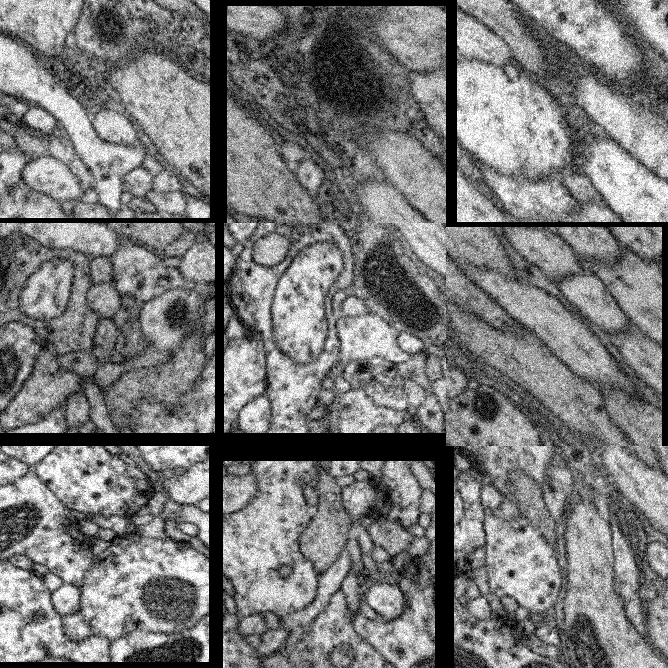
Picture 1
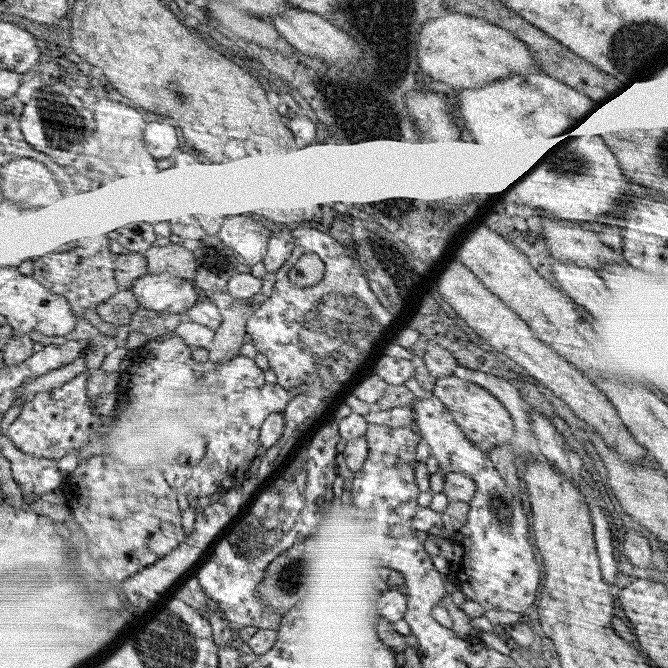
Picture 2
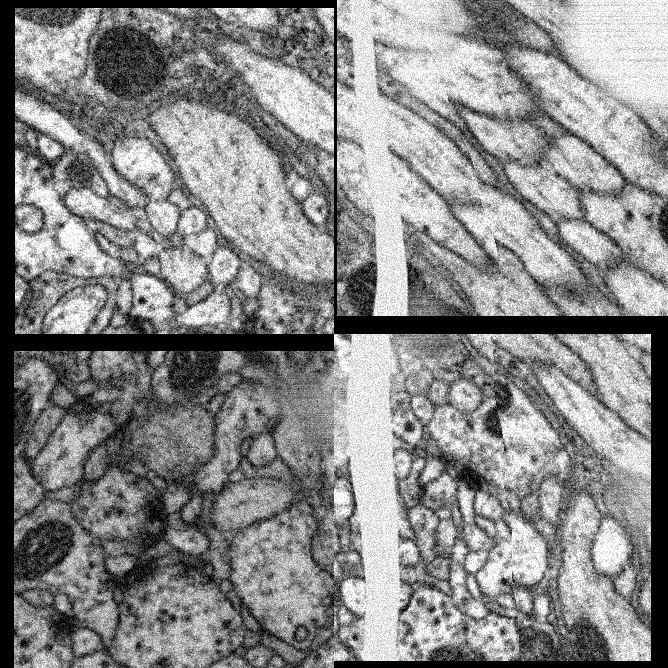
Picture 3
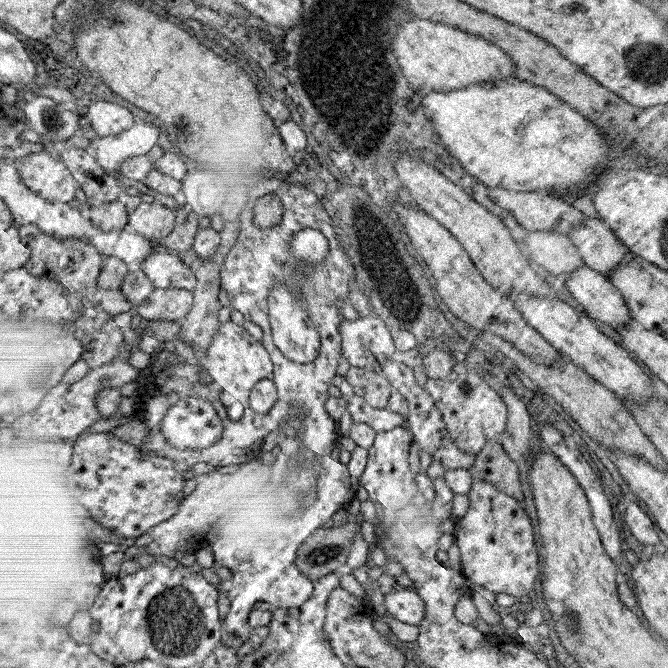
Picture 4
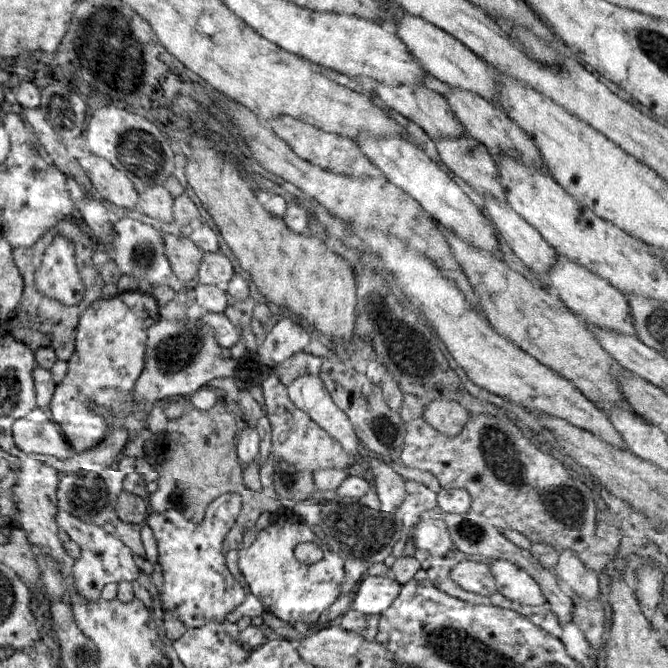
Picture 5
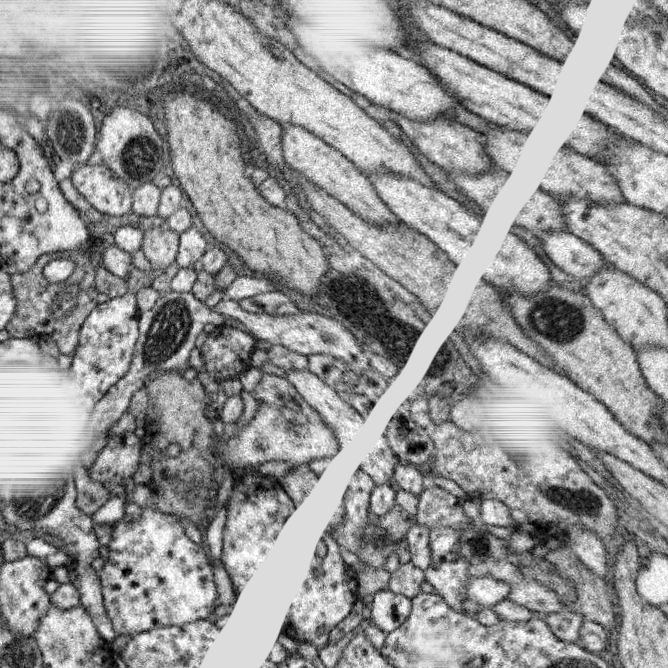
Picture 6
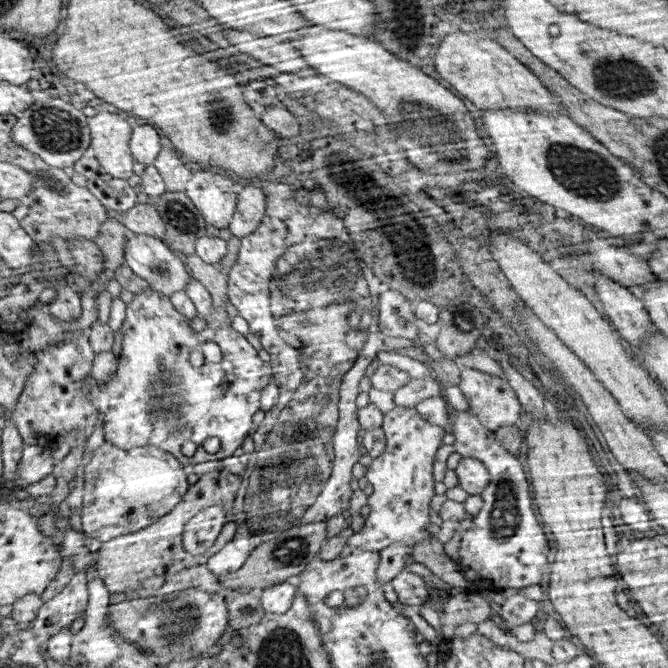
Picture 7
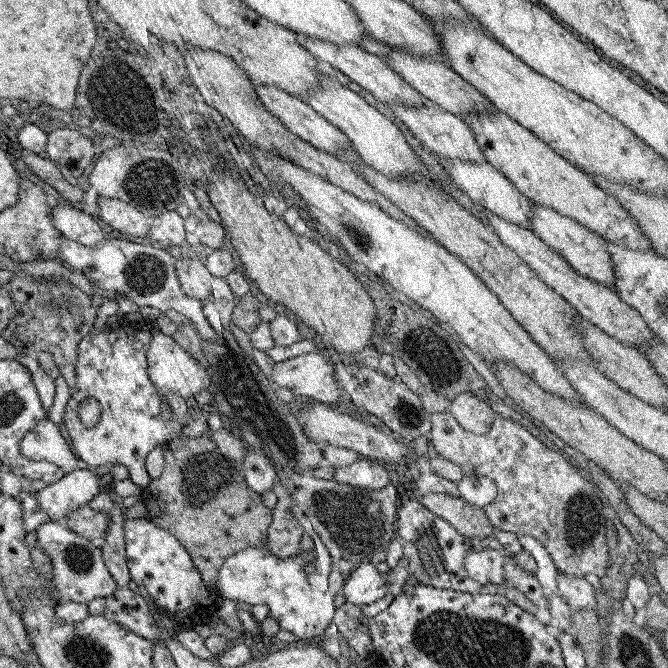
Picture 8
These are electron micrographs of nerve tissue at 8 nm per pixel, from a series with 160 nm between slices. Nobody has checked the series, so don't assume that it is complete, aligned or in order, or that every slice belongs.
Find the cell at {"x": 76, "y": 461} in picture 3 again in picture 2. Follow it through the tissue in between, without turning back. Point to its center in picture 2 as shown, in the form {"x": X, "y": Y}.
{"x": 36, "y": 476}

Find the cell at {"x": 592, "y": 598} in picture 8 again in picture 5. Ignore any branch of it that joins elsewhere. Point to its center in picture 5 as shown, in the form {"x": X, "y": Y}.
{"x": 577, "y": 578}

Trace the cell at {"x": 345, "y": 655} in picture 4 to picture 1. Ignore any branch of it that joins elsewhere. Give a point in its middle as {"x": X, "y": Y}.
{"x": 336, "y": 626}

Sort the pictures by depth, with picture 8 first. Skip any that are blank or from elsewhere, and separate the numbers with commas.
8, 5, 6, 3, 1, 4, 2, 7

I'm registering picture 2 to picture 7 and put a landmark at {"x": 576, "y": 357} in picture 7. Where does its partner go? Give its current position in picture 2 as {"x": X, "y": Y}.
{"x": 571, "y": 364}

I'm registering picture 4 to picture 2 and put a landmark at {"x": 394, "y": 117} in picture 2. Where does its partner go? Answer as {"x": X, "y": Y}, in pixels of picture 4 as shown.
{"x": 383, "y": 123}

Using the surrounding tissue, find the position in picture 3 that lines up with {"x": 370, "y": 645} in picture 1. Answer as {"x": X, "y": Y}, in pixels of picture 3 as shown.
{"x": 351, "y": 642}

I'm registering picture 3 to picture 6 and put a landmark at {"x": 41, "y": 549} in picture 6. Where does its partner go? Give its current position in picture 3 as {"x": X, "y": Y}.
{"x": 63, "y": 588}

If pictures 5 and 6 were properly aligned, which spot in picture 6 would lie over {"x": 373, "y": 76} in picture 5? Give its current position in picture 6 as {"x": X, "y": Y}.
{"x": 357, "y": 82}

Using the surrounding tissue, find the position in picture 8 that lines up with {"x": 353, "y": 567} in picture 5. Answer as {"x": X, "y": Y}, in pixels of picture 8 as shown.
{"x": 347, "y": 556}

